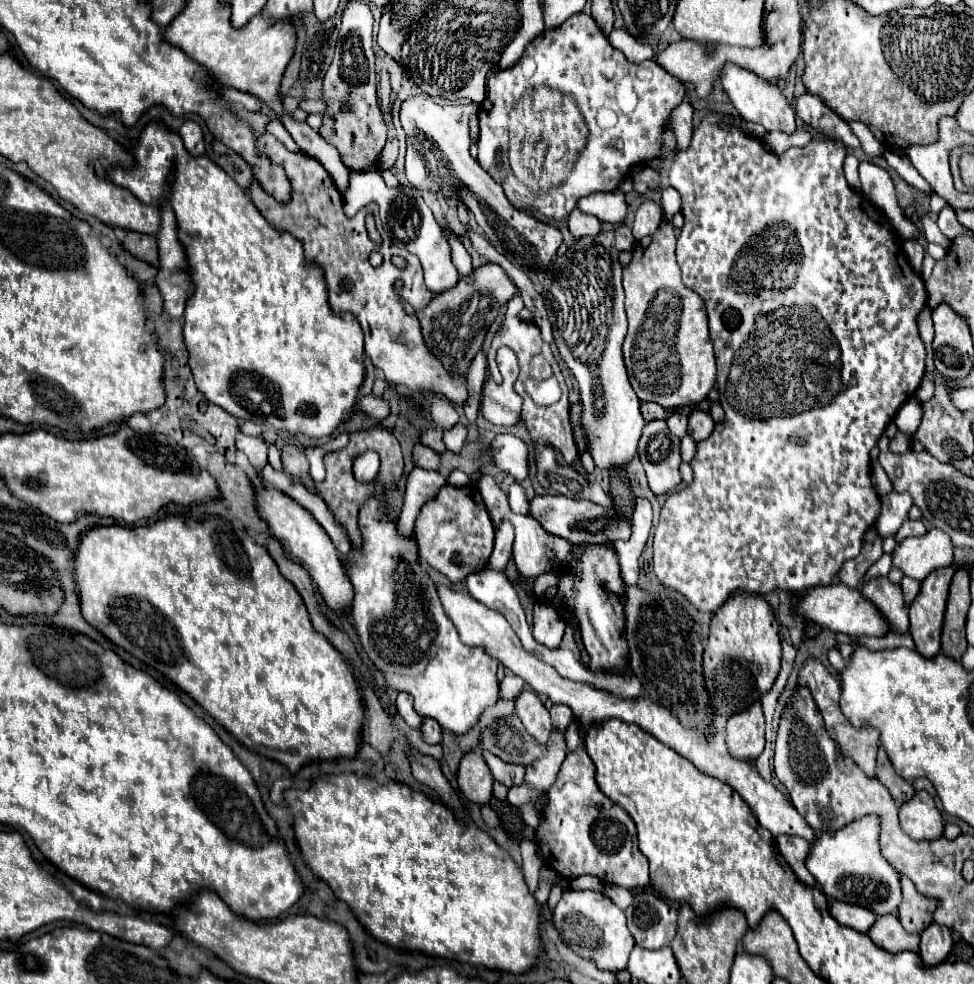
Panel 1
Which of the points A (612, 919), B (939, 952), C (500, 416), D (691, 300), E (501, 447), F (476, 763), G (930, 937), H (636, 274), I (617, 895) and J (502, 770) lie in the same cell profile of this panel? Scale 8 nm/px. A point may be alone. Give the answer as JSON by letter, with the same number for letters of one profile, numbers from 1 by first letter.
{"A":1,"B":2,"C":3,"D":4,"E":5,"F":6,"G":2,"H":4,"I":7,"J":8}

